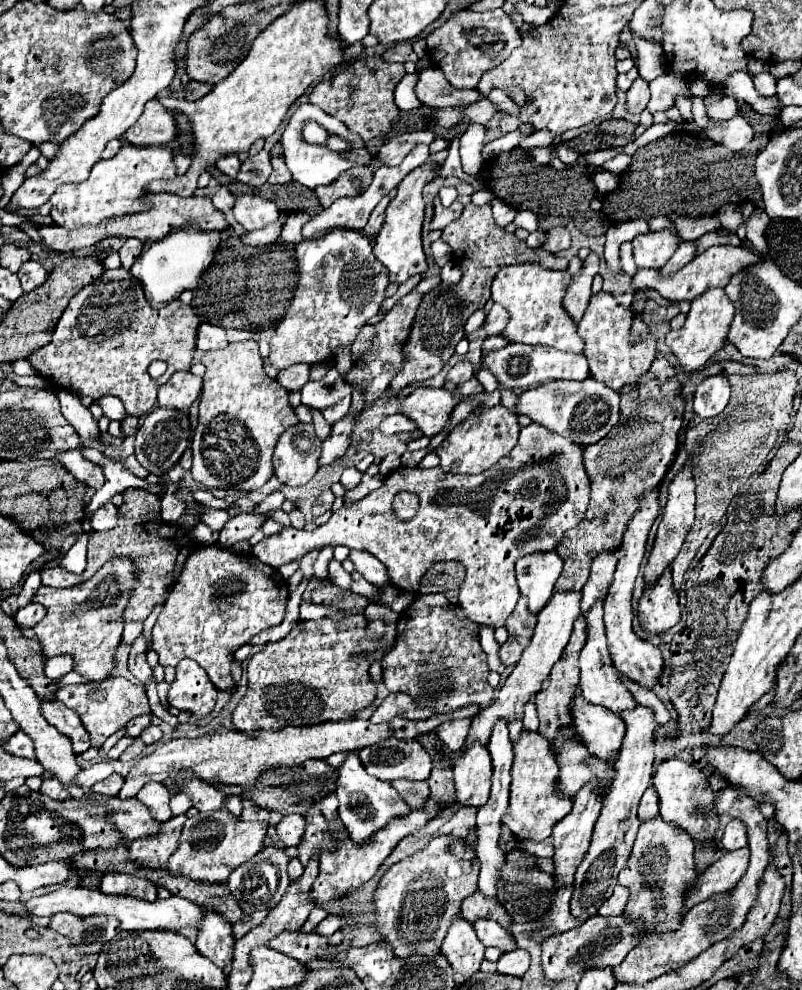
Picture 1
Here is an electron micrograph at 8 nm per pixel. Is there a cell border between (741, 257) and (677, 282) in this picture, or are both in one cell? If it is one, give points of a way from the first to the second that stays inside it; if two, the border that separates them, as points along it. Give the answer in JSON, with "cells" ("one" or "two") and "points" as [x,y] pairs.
{"cells":"one","points":[[702,278]]}

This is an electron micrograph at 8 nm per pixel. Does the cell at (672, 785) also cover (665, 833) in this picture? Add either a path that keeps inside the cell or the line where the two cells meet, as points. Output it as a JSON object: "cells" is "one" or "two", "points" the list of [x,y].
{"cells":"two","points":[[660,815],[665,822],[676,824],[677,826],[679,826],[679,828],[685,830],[685,832],[689,834],[689,836],[696,842]]}

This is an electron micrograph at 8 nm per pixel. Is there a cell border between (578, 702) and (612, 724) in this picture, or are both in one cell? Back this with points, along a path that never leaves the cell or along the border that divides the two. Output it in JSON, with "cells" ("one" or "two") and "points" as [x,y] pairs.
{"cells":"one","points":[[593,716]]}

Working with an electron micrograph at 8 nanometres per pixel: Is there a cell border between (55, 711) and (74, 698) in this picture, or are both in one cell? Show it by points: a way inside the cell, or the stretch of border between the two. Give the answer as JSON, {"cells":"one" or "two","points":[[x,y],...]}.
{"cells":"two","points":[[56,699],[59,699],[65,706],[68,706],[71,710],[74,710],[74,713],[78,714],[82,725],[89,732],[92,746]]}

